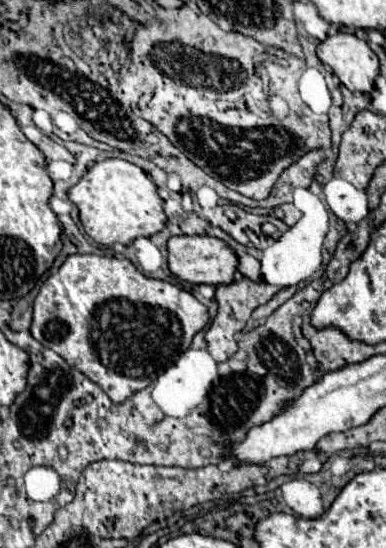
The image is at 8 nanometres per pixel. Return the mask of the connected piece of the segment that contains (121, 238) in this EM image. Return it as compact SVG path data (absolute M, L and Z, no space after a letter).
M104 159L94 163L88 173L68 191L70 201L80 209L84 231L100 245L128 245L136 237L150 237L164 229L166 215L152 177L138 165L124 159Z

